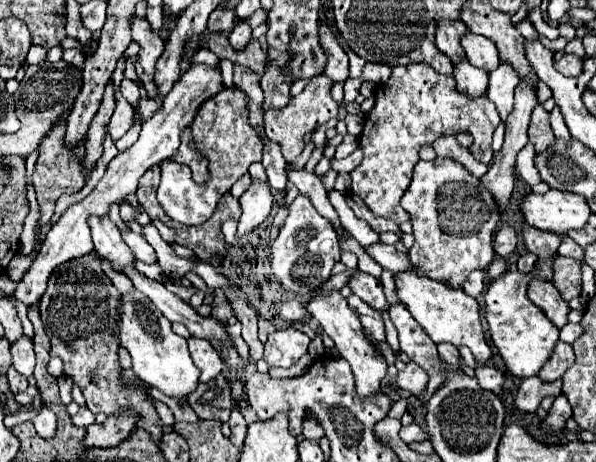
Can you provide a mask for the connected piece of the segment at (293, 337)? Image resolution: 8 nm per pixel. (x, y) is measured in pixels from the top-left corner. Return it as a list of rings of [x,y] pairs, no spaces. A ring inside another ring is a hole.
[[[294,327],[274,331],[272,335],[268,335],[264,347],[264,361],[268,363],[268,367],[290,367],[308,353],[308,345],[310,339]]]

